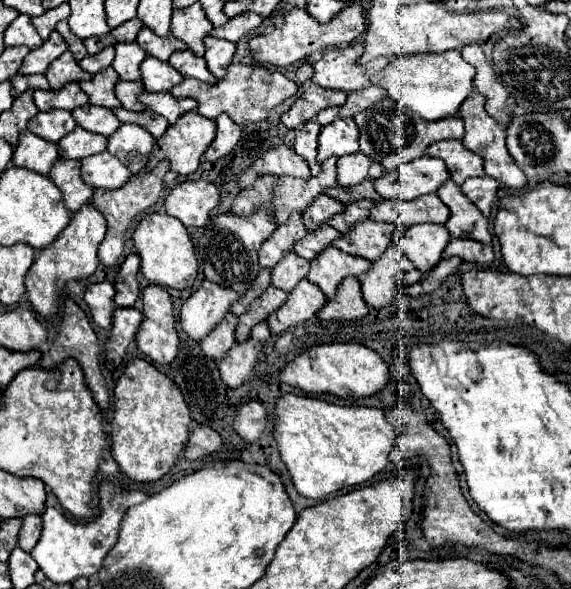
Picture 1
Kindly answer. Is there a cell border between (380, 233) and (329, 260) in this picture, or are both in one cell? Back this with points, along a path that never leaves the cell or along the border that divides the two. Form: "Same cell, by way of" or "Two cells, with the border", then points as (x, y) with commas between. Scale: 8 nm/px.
Two cells, with the border (334, 245), (341, 252), (346, 252), (351, 256), (366, 258), (372, 263)

